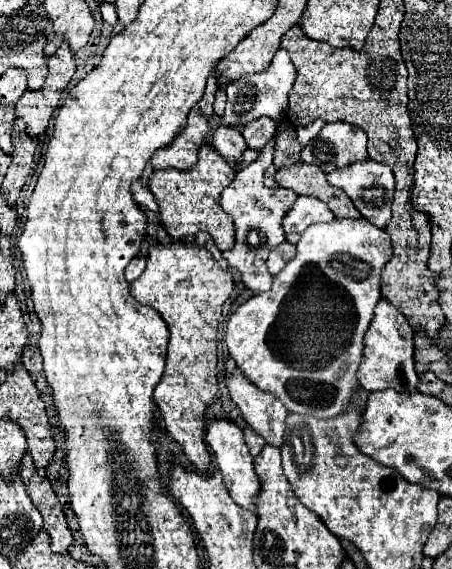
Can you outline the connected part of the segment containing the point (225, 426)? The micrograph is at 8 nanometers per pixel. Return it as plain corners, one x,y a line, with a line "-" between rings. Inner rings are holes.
213,418
207,426
207,436
205,436
213,456
215,456
215,462
221,470
221,476
223,476
223,482
225,482
225,488
229,490
231,498
235,504
247,508
247,510
253,510
257,512
255,504
253,504
253,498
257,496
259,492
259,478
253,470
253,456
249,454
247,450
247,444
245,444
245,438
243,438
243,430
235,424
235,422
229,422
225,418

